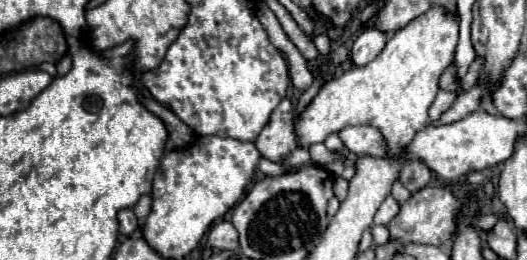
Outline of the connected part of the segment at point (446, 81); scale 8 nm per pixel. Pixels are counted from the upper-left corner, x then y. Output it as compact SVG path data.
M449 66L443 72L443 76L439 80L439 88L443 88L443 90L457 90L459 88L459 80L455 78L455 66Z

